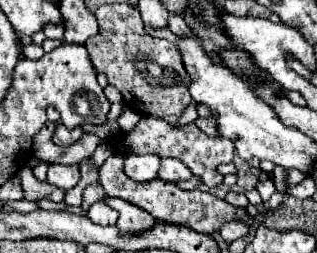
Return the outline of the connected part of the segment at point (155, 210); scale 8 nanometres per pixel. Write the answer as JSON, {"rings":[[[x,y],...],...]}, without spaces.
{"rings":[[[111,155],[103,167],[101,167],[101,185],[105,189],[105,193],[109,197],[121,197],[141,209],[145,209],[147,213],[151,213],[155,219],[159,221],[167,221],[167,223],[177,223],[177,225],[185,225],[197,233],[215,233],[221,229],[221,225],[225,221],[247,221],[253,219],[247,209],[237,209],[233,205],[229,205],[225,199],[219,199],[211,193],[203,193],[203,191],[183,191],[173,183],[165,183],[161,179],[155,179],[151,183],[137,183],[133,179],[129,179],[125,175],[125,171],[121,171],[121,155]]]}

